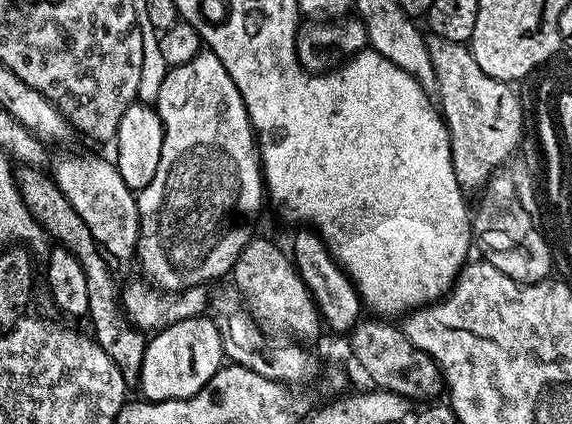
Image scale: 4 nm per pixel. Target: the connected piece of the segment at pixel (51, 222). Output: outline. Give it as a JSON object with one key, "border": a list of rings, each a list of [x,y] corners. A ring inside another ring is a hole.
{"border":[[[29,167],[19,168],[16,173],[18,191],[24,203],[30,208],[30,214],[39,226],[42,225],[55,237],[57,244],[69,250],[84,267],[84,277],[88,279],[90,312],[88,321],[94,324],[92,336],[110,358],[122,368],[127,378],[134,379],[142,372],[142,360],[145,359],[148,337],[145,332],[139,331],[131,325],[126,313],[122,310],[120,300],[120,284],[110,270],[111,262],[98,240],[88,231],[88,223],[80,219],[77,211],[68,203],[68,199],[60,191],[51,176]]]}

